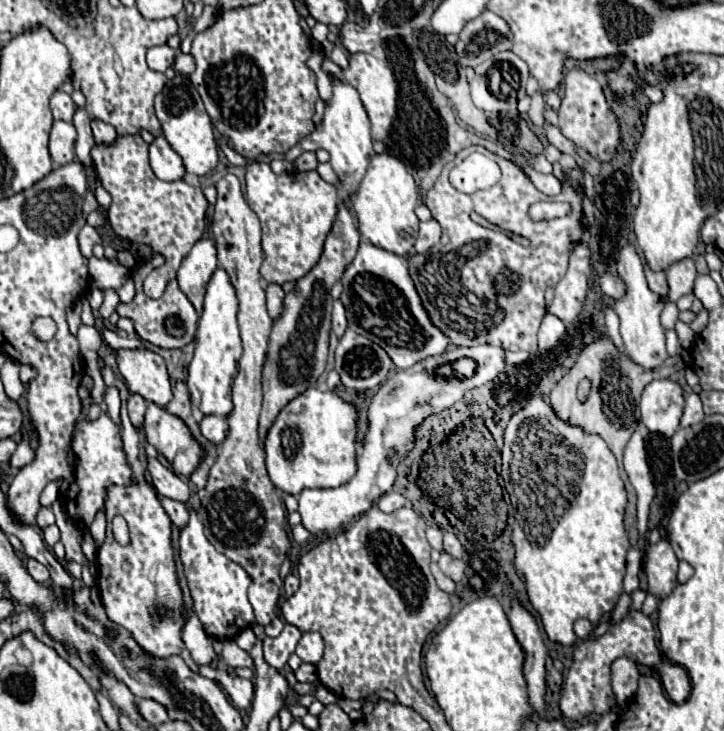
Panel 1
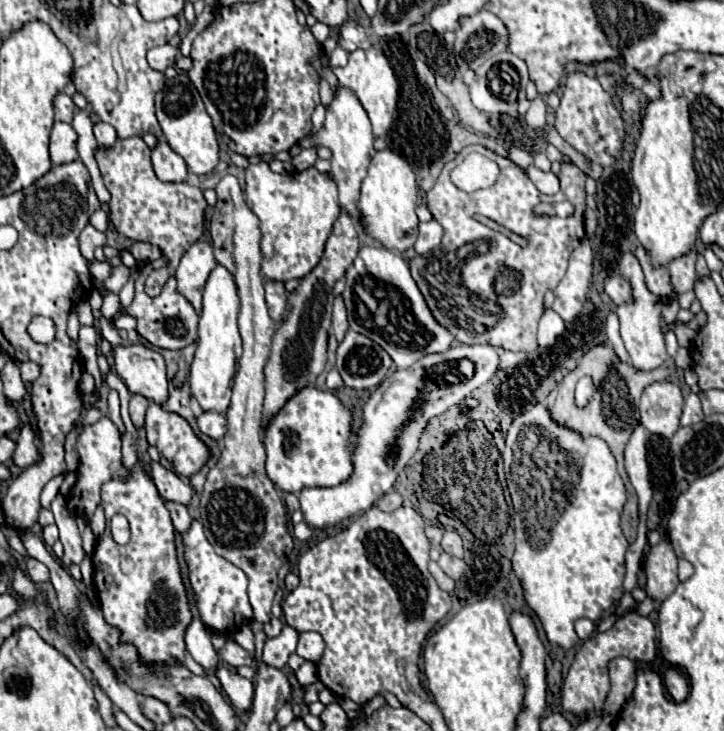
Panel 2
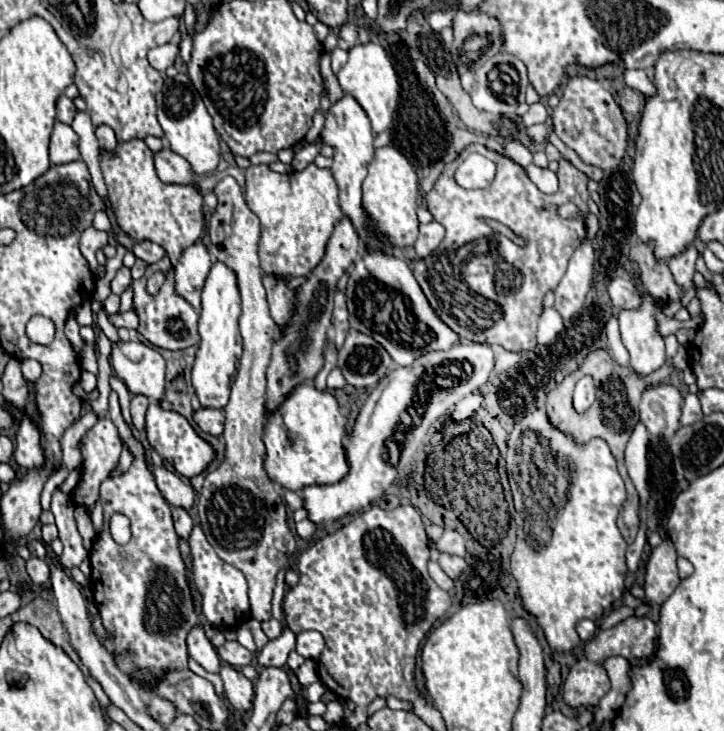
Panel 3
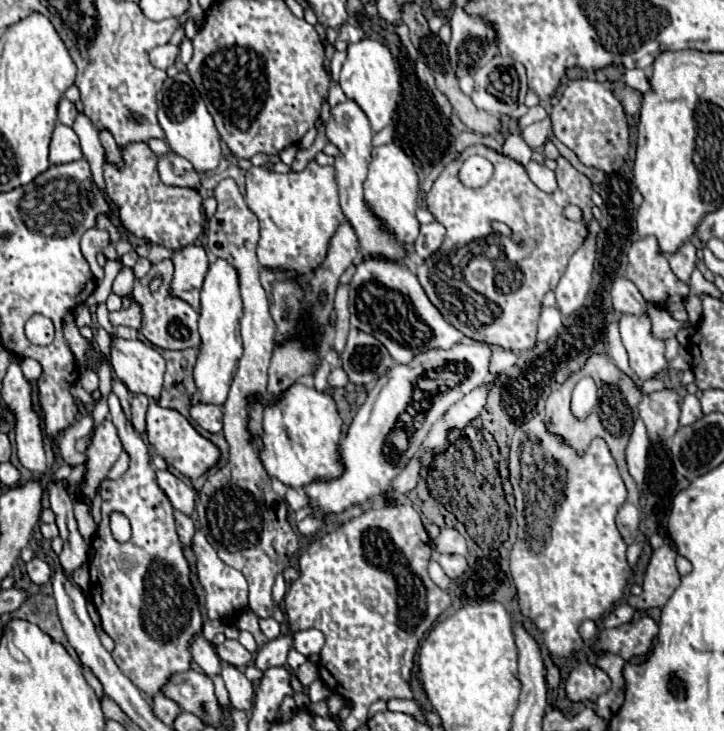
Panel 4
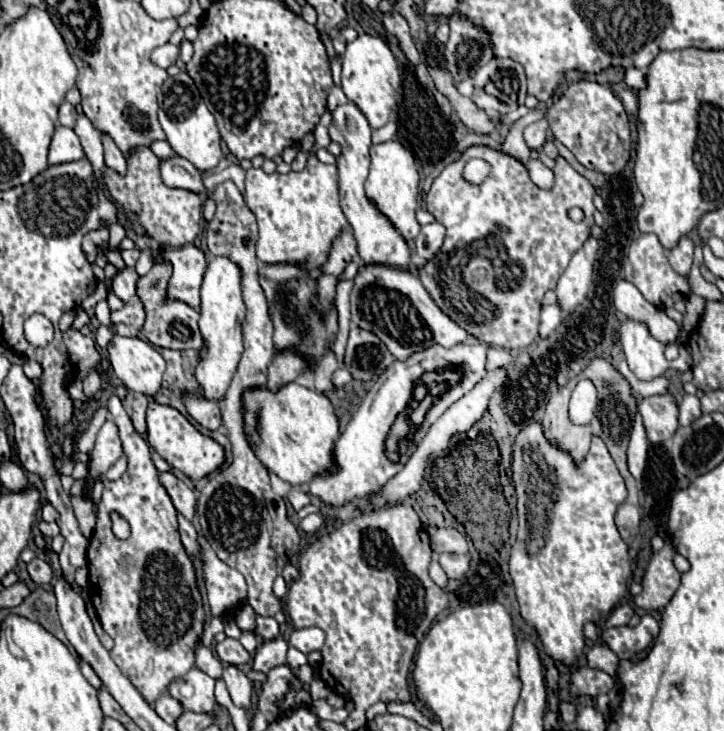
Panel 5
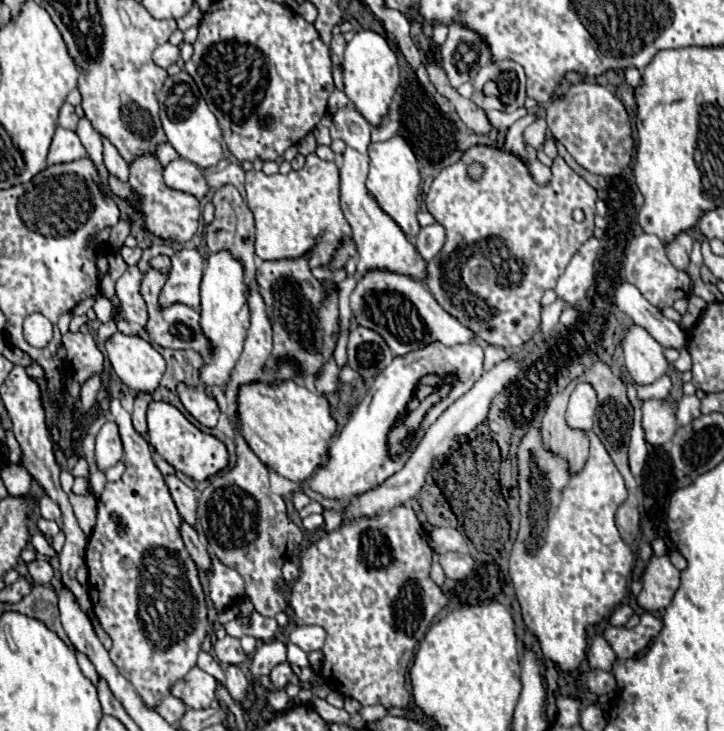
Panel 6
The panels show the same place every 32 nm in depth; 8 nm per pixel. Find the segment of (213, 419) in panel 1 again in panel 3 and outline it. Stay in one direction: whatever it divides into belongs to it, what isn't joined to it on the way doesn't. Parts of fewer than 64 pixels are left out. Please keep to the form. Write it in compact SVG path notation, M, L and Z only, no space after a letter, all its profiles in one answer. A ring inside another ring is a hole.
M200 408L194 414L196 424L206 432L216 438L224 434L224 412L222 410L212 410L212 408Z

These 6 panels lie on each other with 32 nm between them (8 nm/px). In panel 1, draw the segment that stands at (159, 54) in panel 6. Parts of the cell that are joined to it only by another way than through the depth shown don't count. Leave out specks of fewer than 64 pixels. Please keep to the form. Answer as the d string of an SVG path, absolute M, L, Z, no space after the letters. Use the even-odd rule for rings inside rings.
M166 44L154 46L146 54L146 62L148 62L148 68L152 68L156 72L166 72L174 64L174 56L176 56L176 52L170 46L166 46Z

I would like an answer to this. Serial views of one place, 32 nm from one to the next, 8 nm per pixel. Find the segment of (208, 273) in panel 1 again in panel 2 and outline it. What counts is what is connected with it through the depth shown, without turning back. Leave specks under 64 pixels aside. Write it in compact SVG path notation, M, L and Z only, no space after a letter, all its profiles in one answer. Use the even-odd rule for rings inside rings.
M204 240L196 242L180 260L180 266L176 270L178 290L188 298L196 312L202 312L204 284L216 264L218 262L212 256L212 244L206 244Z

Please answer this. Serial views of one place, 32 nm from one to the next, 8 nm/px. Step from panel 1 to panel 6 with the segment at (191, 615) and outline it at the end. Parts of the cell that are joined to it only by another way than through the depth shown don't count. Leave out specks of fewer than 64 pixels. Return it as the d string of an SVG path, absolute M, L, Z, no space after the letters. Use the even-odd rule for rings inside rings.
M200 650L200 654L198 654L198 664L196 664L196 666L202 668L204 672L208 672L210 676L214 676L218 682L224 682L224 670L222 670L220 662L218 662L212 654Z

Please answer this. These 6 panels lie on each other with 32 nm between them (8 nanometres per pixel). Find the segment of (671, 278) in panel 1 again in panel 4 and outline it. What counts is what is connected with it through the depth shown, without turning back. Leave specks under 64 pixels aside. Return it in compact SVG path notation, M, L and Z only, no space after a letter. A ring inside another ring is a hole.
M686 242L678 252L668 256L668 262L670 262L670 268L676 274L676 278L680 282L688 284L690 282L690 274L694 270L694 262L696 262L696 248L694 248L694 244Z

